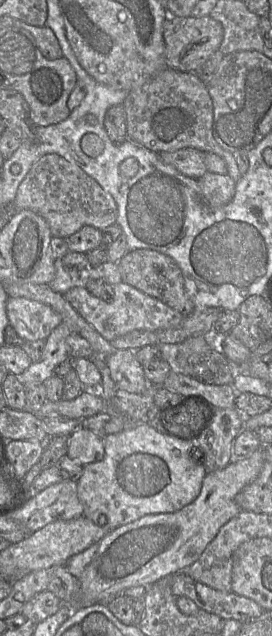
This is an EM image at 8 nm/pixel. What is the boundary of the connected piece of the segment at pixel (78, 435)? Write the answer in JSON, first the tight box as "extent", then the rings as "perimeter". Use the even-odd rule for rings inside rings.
{"extent":[67,427,105,465],"perimeter":[[[78,427],[69,435],[67,455],[82,465],[101,461],[104,458],[105,447],[103,437],[93,431]]]}

